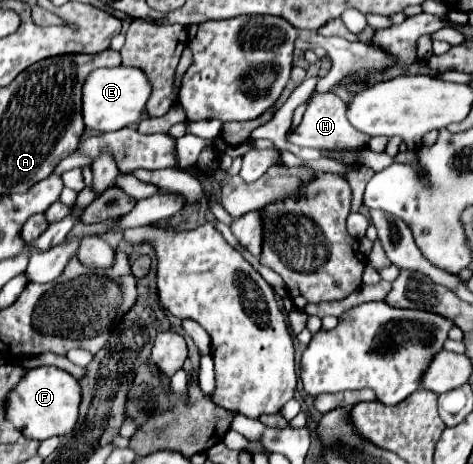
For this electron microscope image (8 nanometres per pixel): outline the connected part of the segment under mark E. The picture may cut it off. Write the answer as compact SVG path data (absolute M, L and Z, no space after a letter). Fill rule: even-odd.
M113 67L95 69L83 85L83 119L87 129L93 131L117 131L123 127L137 125L145 113L145 105L151 97L151 83L141 69L135 67Z

